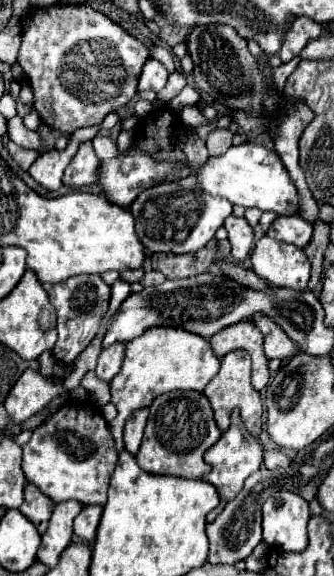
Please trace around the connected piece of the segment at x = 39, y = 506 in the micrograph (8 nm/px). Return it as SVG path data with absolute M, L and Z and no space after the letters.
M30 483L24 485L24 503L20 505L20 511L36 525L36 529L40 533L46 533L52 509L54 509L52 499L42 495L42 491L38 491L38 487L34 487Z

